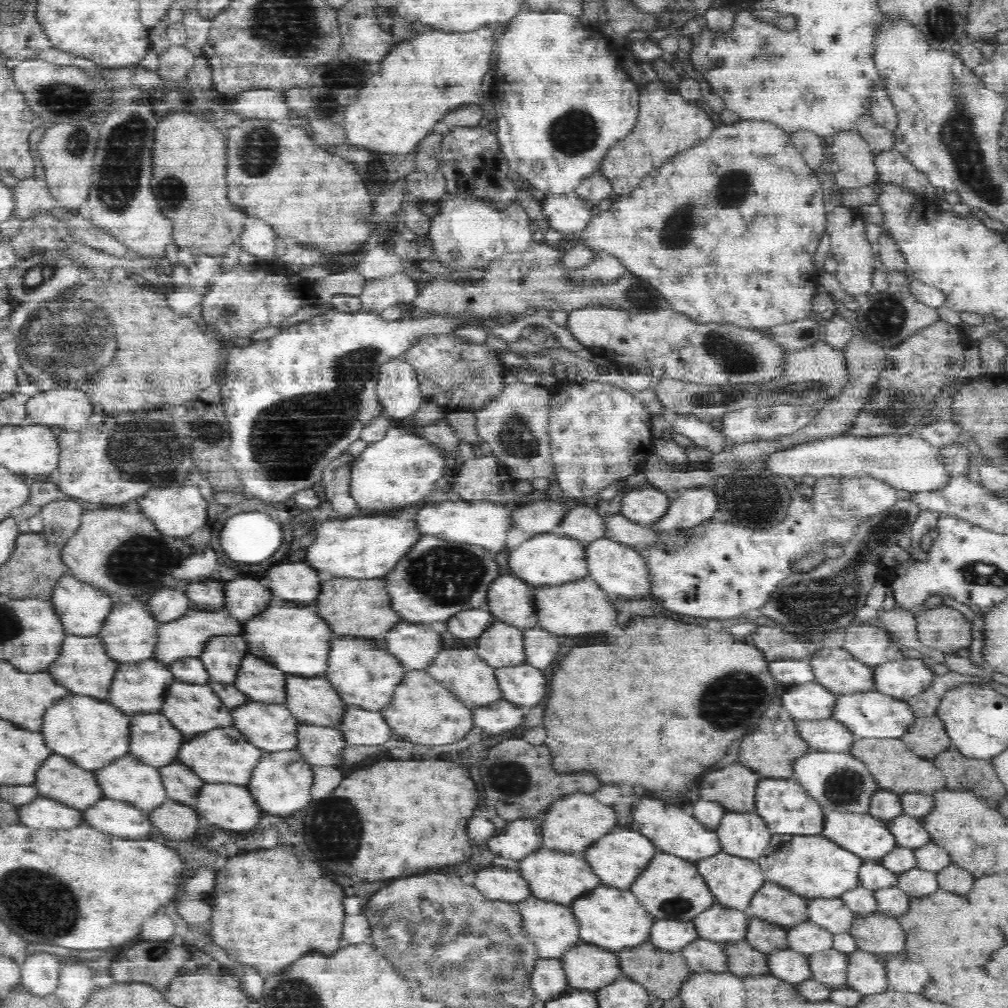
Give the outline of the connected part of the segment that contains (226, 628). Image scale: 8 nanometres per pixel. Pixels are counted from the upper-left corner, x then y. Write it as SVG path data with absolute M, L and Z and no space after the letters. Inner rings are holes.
M224 606L220 609L191 608L181 619L161 624L157 652L153 658L169 664L177 658L182 658L182 656L200 657L210 639L221 636L242 636L246 623L246 620L238 620Z

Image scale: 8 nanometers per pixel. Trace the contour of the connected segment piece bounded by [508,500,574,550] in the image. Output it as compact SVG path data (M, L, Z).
M538 500L518 505L517 526L508 534L508 547L513 550L536 535L552 532L573 507L571 503L562 504L558 500Z

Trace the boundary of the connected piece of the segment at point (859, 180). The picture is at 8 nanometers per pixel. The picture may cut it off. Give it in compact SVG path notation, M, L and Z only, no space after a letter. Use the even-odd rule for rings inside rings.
M856 129L836 133L830 145L833 151L828 159L836 164L833 173L840 186L855 188L879 181L876 153Z

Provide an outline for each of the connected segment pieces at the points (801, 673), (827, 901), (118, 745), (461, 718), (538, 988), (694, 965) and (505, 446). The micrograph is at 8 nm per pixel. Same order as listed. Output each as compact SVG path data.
M790 658L769 663L771 676L787 687L815 681L815 674L809 660Z
M841 897L809 899L809 920L834 934L846 933L857 915Z
M72 693L58 700L46 712L41 732L54 752L68 756L84 769L97 770L130 753L132 725L133 714L118 708L107 699Z
M427 669L409 671L398 694L389 707L383 708L394 736L419 745L444 745L462 740L474 724L473 708L464 705L450 690L444 688Z
M561 958L538 960L531 976L531 983L535 995L545 1002L558 998L571 988Z
M700 937L681 951L694 973L729 972L729 955L723 943Z
M511 383L505 394L485 410L476 411L478 436L476 440L489 453L499 458L508 474L516 481L536 477L554 477L550 439L547 427L550 392L541 385Z

